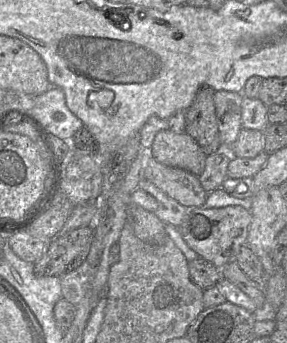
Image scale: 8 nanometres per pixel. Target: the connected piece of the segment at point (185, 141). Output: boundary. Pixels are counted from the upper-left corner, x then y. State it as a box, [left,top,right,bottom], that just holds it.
[151,131,207,176]

